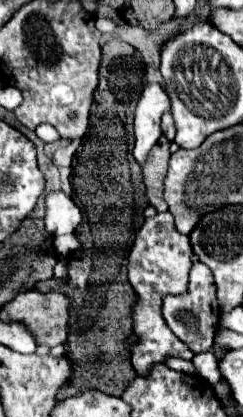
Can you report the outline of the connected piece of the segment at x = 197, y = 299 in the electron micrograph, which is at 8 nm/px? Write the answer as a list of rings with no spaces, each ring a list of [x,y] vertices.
[[[201,262],[193,264],[187,294],[167,296],[163,300],[163,318],[167,326],[173,330],[173,334],[179,336],[179,340],[185,342],[191,352],[197,354],[197,352],[207,352],[213,348],[215,332],[219,326],[219,308],[217,308],[217,298],[215,298],[213,274],[211,270],[207,270],[207,266],[203,266]]]

